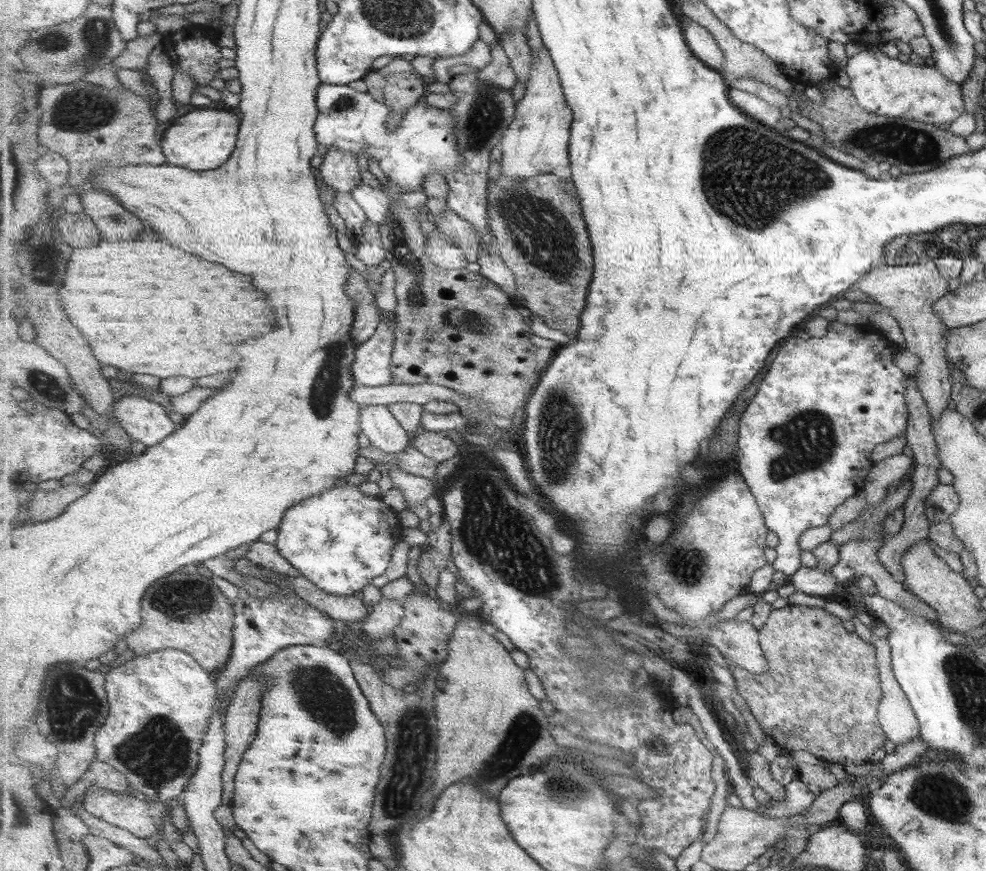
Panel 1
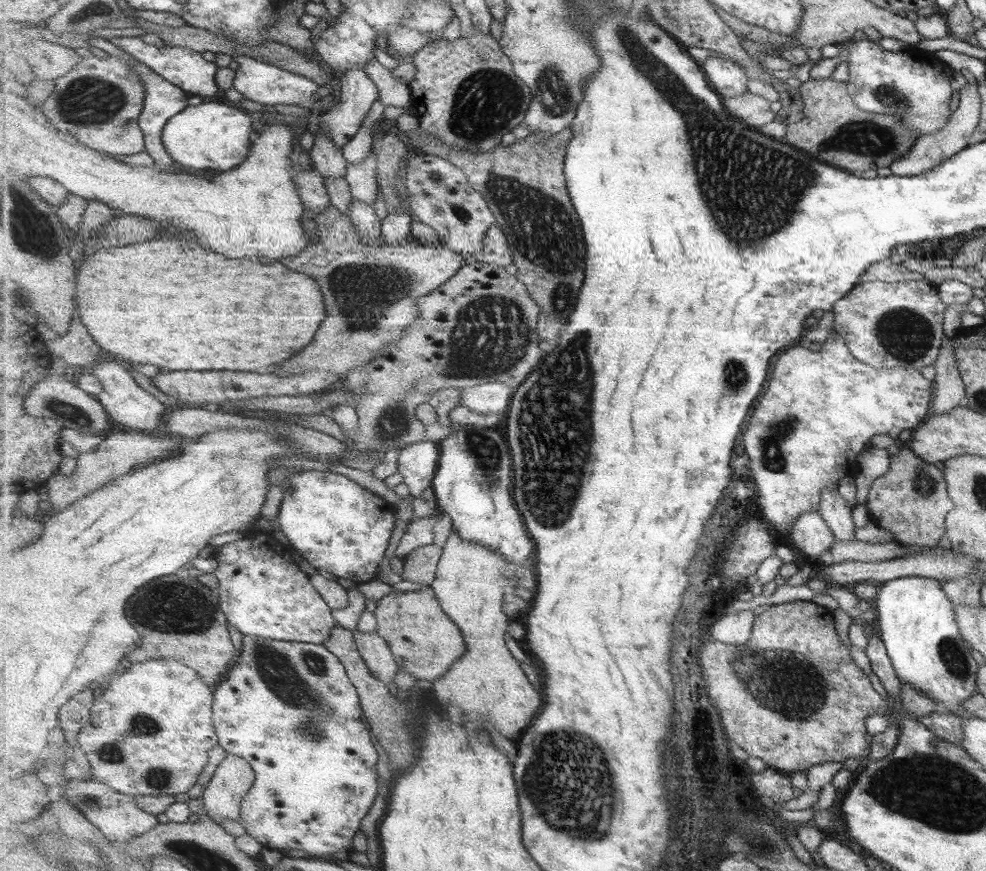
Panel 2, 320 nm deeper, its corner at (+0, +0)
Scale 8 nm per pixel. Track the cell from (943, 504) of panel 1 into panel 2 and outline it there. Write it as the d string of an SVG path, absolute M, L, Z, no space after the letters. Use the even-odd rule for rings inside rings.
M901 448L889 455L888 469L876 478L868 490L866 507L869 520L893 535L893 539L903 546L912 548L935 547L939 538L947 533L944 518L953 508L948 497L947 483L933 463L920 459L910 448Z

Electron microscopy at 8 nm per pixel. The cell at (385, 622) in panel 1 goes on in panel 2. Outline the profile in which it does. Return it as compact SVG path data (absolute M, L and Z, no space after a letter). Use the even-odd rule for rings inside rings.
M357 629L354 632L354 637L372 674L385 684L393 682L400 668L390 649L390 644L384 638L381 638L378 632L367 634Z

